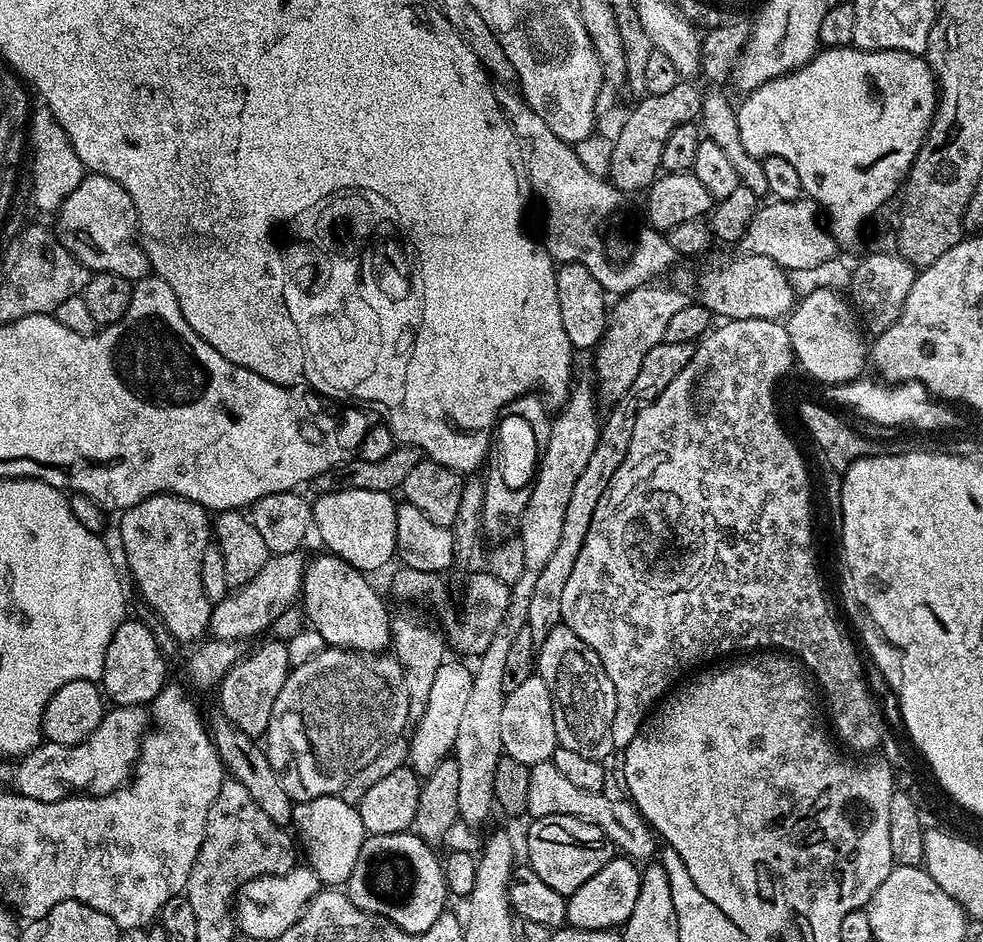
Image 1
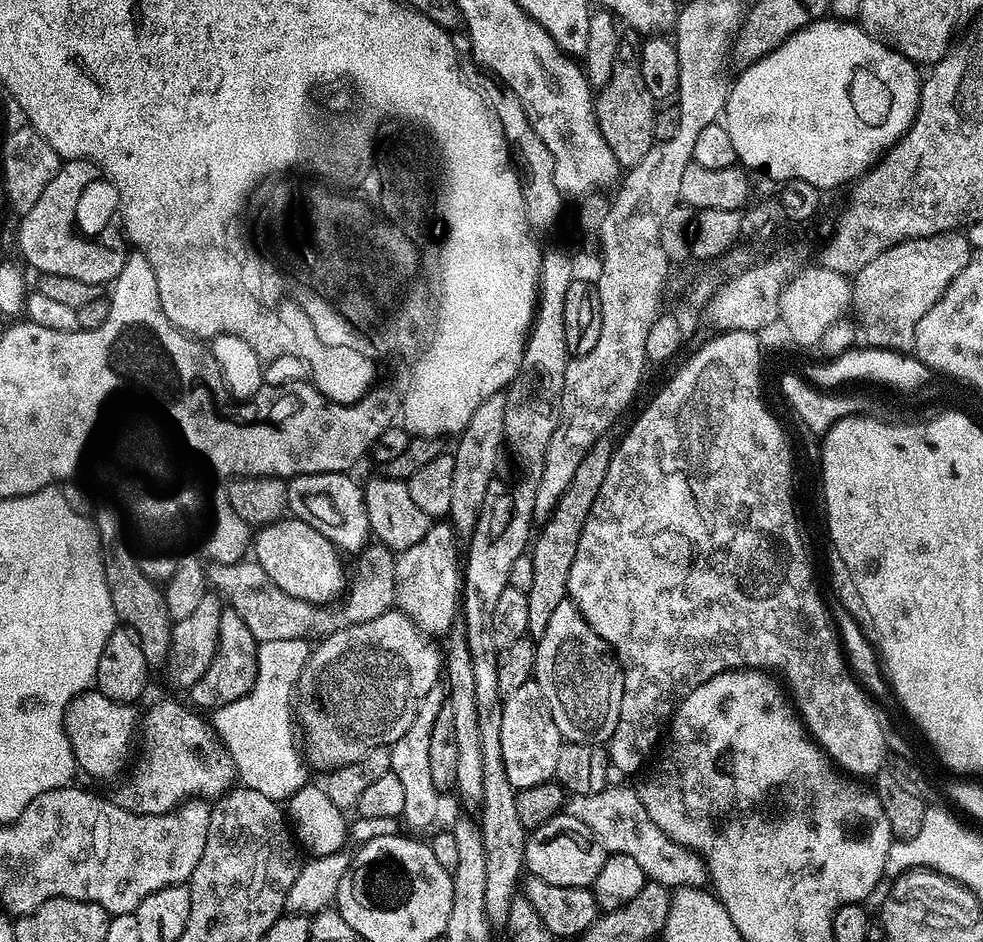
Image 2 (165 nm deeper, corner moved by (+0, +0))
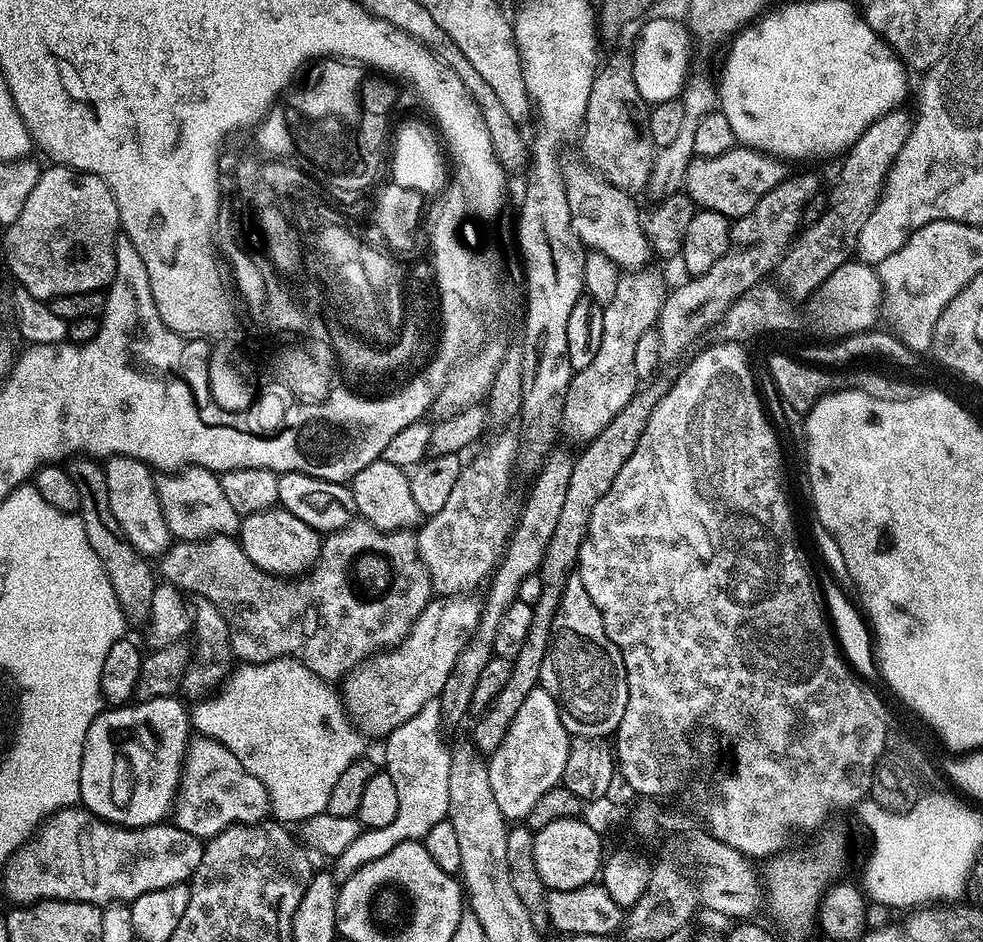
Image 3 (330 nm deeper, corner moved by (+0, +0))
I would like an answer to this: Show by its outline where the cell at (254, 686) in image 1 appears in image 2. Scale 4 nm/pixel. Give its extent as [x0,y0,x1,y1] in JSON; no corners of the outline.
[190,607,258,710]

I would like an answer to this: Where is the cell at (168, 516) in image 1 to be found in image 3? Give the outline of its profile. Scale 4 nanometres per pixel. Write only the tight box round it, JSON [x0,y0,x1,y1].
[103,456,174,558]

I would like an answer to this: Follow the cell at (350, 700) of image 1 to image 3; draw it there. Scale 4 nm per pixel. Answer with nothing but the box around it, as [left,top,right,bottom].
[342,594,482,738]

